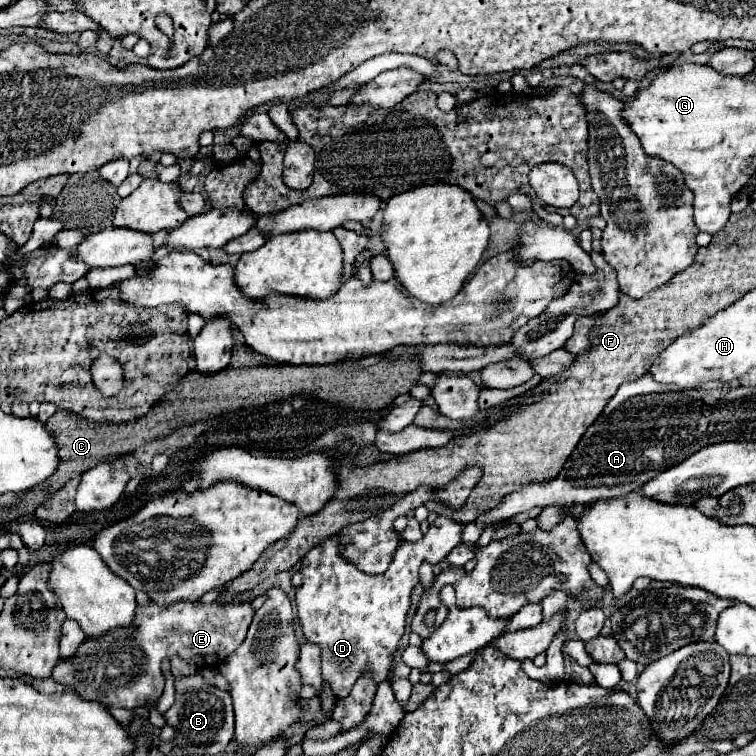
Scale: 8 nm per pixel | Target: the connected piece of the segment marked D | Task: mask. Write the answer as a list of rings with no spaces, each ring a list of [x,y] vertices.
[[[438,516],[420,542],[399,543],[392,564],[380,576],[358,572],[358,568],[342,560],[336,536],[322,540],[302,558],[300,572],[304,582],[296,590],[298,620],[306,640],[318,644],[322,650],[322,680],[332,688],[336,698],[346,698],[364,672],[370,672],[376,684],[388,678],[390,664],[404,634],[420,564],[428,562],[434,566],[442,562],[462,542],[458,540],[462,528],[462,524]]]

